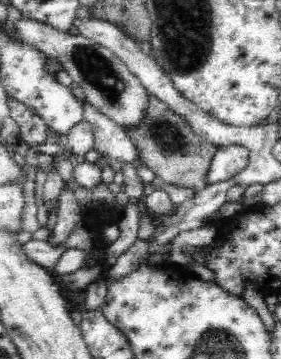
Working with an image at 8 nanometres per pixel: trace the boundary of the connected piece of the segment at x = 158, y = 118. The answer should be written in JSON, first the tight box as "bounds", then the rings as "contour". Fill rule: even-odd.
{"bounds":[125,95,218,192],"contour":[[[148,95],[146,112],[138,126],[125,130],[138,149],[139,159],[157,176],[160,182],[192,188],[200,192],[208,181],[211,160],[218,146],[200,138],[180,115],[154,95]]]}

